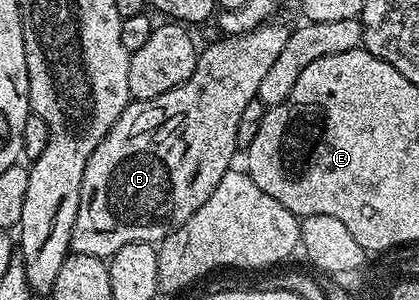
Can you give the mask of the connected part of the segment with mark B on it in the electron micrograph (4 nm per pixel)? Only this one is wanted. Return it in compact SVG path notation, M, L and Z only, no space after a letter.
M269 20L249 33L221 36L221 41L205 49L203 46L196 59L194 75L190 75L186 83L166 91L166 95L158 95L158 99L132 101L124 108L122 115L118 115L118 123L110 127L106 139L94 147L94 155L90 155L86 163L71 252L107 259L116 254L118 247L126 247L126 243L159 243L214 195L214 187L218 187L222 175L233 168L238 153L236 136L242 110L246 103L257 100L256 92L262 78L270 71L274 59L278 59L282 47L286 47L289 26L276 20Z

